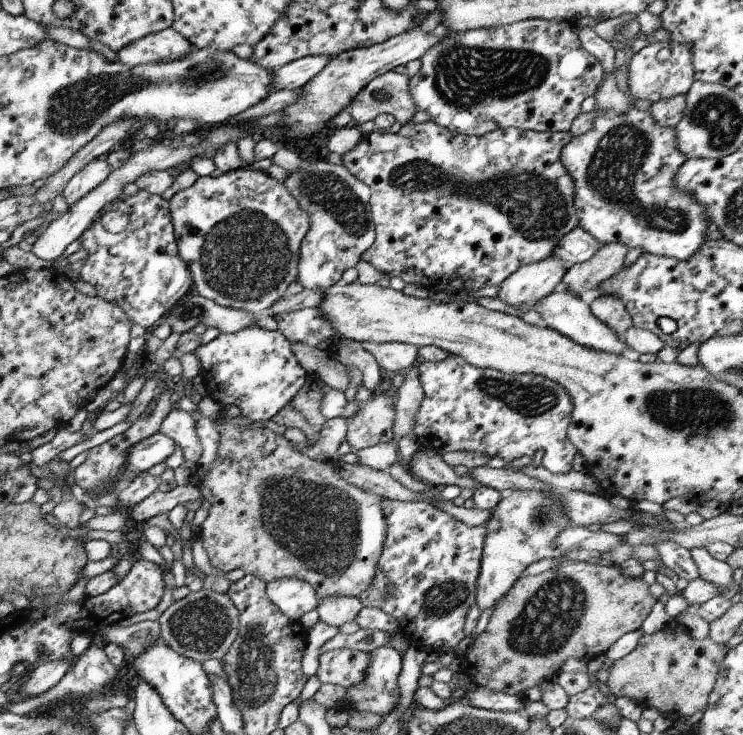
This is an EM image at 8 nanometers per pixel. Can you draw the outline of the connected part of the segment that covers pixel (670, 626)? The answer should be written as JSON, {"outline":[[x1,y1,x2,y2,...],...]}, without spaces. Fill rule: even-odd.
{"outline":[[671,619,657,632,643,633,627,656,612,662,603,690,615,698,627,697,639,704,649,704,663,714,677,714,681,718,698,716,707,706,727,650,708,636,694,639,683,625]]}

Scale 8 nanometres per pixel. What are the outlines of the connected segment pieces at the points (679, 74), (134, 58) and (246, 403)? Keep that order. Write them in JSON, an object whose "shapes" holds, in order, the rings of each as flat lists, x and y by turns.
{"shapes":[[[669,41,647,45,628,60,628,78,625,80,630,94,639,100,667,101,668,98,684,95,693,84,693,69,689,44]],[[167,27,130,42,119,49,116,55,124,65,132,67,180,57,190,49,190,46,187,40,173,30,173,27]],[[256,325,237,332,219,333,206,344,197,346,192,353,201,365,200,372,207,396,217,402,221,409,222,404,234,404,249,422,270,419,295,396,308,375,295,361,290,342,278,330,269,331]]]}

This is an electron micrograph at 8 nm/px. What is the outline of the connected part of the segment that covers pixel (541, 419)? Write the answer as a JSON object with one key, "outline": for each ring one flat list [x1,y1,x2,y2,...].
{"outline":[[447,356,438,362,419,361,416,364,419,382,422,384,423,398,414,414,412,432,418,446,433,449,440,454,453,451,473,451,486,454,488,458,498,456,507,464,519,456,530,456,543,450,541,464,550,473,568,473,576,448,566,437,572,404,562,386,552,380,535,376,508,375,495,369,482,369,471,366,463,358]]}

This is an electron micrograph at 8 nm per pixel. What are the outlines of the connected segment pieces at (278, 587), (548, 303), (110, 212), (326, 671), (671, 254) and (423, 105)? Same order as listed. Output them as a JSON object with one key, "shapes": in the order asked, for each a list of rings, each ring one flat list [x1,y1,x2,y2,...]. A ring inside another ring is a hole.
{"shapes":[[[293,577,269,581,265,585,265,590,267,598,294,621,298,621,305,612,313,610,318,603,313,587,307,581]],[[565,287,551,291,542,299,532,304,531,310,535,311,545,323,545,327,559,331,559,334,573,339,573,342,581,346,591,347,597,352,607,352,607,354,620,354,625,346,625,342,609,326,605,326,601,320,595,318,589,311,587,298,578,297]],[[137,190,133,195,125,196,122,192,119,197,115,198,114,201,108,202,108,206,95,217,91,224,82,230,82,233,78,236,79,246,81,250,87,252,84,264,78,271,79,280,83,282,89,282,93,288,96,289,96,296,102,298,104,301,115,303,130,320,131,323,139,324,141,328,145,328,147,331,155,328,155,326,164,320,165,314,168,310,181,298,184,294,192,291,192,280,190,270,187,265,179,258,177,254,176,238,173,232,173,227,170,221,170,212,166,200,163,200,159,195,149,194,146,190]],[[331,649,318,655,317,678,321,684,331,683,344,689,359,684,366,675,369,653,355,649]],[[629,109,622,113,605,110,597,114,593,128,573,137,559,155,563,168,574,182,573,202,578,225,604,245,619,242,627,250,640,248,643,254,665,256,679,262,691,258,691,254,695,254,695,250,705,242,703,236,710,223,704,206,672,185,672,176,685,162,675,146,674,128,658,127,648,110]],[[527,19,520,20,500,27,469,29,468,31,455,31,447,33,439,42,432,44,419,59,419,70,408,77,408,91,416,104,416,110,426,112,430,120,435,124,441,125,447,130,469,136,481,136,495,129,506,129,509,127,518,128,526,131,569,131,569,125,573,118,580,113,580,104,583,100,593,97,603,79,601,63,593,58,579,42,577,29,569,20,557,21,555,19]]]}

